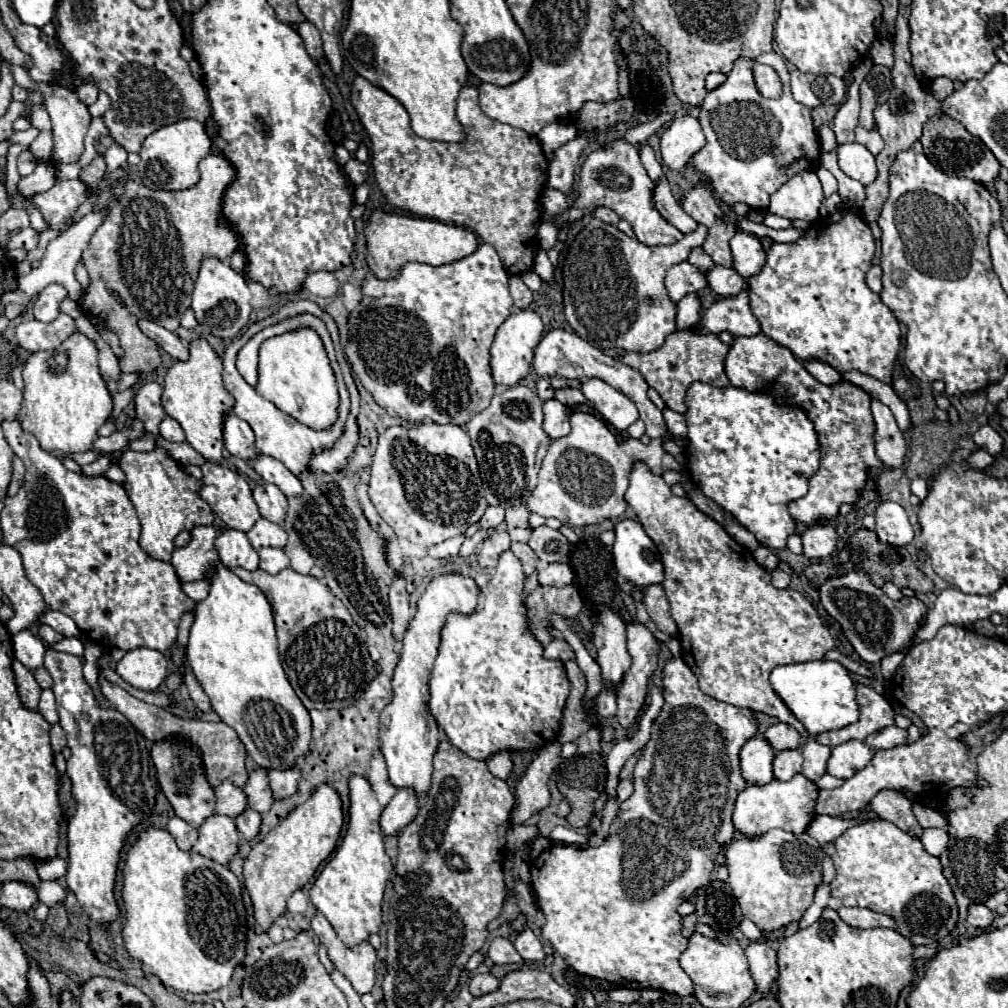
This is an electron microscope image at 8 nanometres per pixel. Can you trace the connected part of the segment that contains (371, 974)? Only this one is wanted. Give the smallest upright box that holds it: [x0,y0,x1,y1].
[311,914,377,994]

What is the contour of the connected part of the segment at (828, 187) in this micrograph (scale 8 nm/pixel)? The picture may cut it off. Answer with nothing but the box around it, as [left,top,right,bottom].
[817,168,837,196]

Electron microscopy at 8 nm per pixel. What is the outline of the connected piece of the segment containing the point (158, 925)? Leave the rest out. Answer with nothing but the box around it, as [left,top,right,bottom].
[123,828,247,992]

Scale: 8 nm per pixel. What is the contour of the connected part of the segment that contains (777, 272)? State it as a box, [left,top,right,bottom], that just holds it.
[749,208,901,384]

